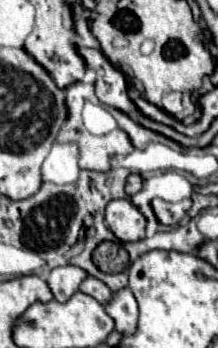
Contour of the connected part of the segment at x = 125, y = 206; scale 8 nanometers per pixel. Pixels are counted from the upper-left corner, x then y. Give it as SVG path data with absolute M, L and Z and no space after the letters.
M129 199L111 201L105 209L105 221L121 243L145 239L145 217Z

